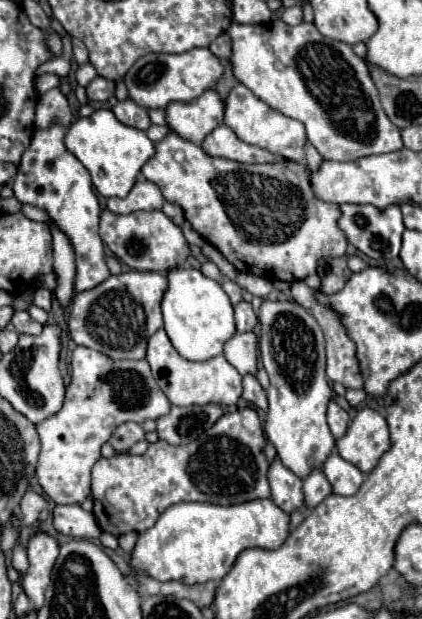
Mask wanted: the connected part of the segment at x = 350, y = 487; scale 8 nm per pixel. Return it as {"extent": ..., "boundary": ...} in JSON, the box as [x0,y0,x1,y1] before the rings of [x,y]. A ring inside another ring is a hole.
{"extent":[322,451,364,495],"boundary":[[[336,451],[326,459],[322,473],[330,481],[332,491],[336,495],[354,495],[364,481],[362,471],[356,465],[342,459]]]}

